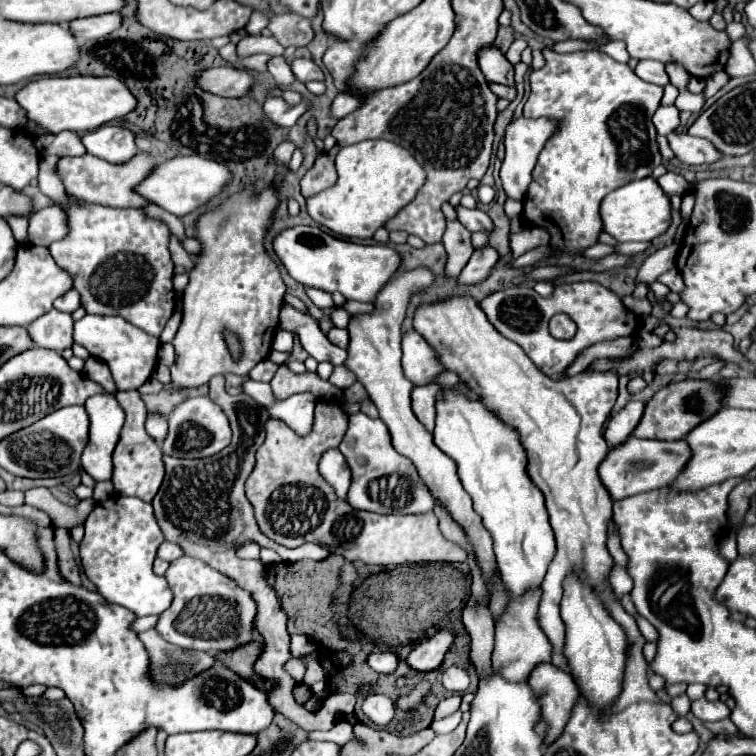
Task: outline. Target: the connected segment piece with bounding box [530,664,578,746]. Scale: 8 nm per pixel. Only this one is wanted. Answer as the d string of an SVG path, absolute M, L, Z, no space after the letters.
M554 664L538 666L530 674L530 684L534 692L540 694L542 716L546 722L544 746L550 746L564 734L564 726L568 724L578 700L578 692L574 680Z

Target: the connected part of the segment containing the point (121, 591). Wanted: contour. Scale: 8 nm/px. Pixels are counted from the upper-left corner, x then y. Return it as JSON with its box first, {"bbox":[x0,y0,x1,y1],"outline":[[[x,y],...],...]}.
{"bbox":[80,494,172,616],"outline":[[[116,494],[106,502],[98,502],[88,516],[86,536],[80,544],[80,560],[88,578],[108,602],[124,606],[136,612],[136,616],[162,614],[172,604],[172,590],[166,578],[156,576],[152,570],[162,542],[164,536],[156,524],[152,504]]]}

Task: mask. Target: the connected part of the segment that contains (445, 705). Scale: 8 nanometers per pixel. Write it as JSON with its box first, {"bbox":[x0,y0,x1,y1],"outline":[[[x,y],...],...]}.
{"bbox":[434,694,461,720],"outline":[[[452,694],[450,698],[444,698],[444,700],[438,704],[434,718],[436,718],[436,720],[440,720],[440,718],[444,718],[444,716],[448,716],[448,714],[456,712],[456,710],[460,708],[460,703],[461,696],[458,696],[458,694]]]}

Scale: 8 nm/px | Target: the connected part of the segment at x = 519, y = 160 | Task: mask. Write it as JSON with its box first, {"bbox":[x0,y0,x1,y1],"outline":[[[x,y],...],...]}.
{"bbox":[500,118,560,200],"outline":[[[512,118],[512,122],[506,126],[506,134],[504,134],[506,156],[502,160],[500,178],[502,178],[504,190],[510,198],[524,200],[528,186],[532,182],[532,170],[536,166],[538,154],[544,148],[544,144],[548,142],[548,138],[552,138],[558,132],[558,128],[560,128],[560,122],[552,120],[552,118]]]}

